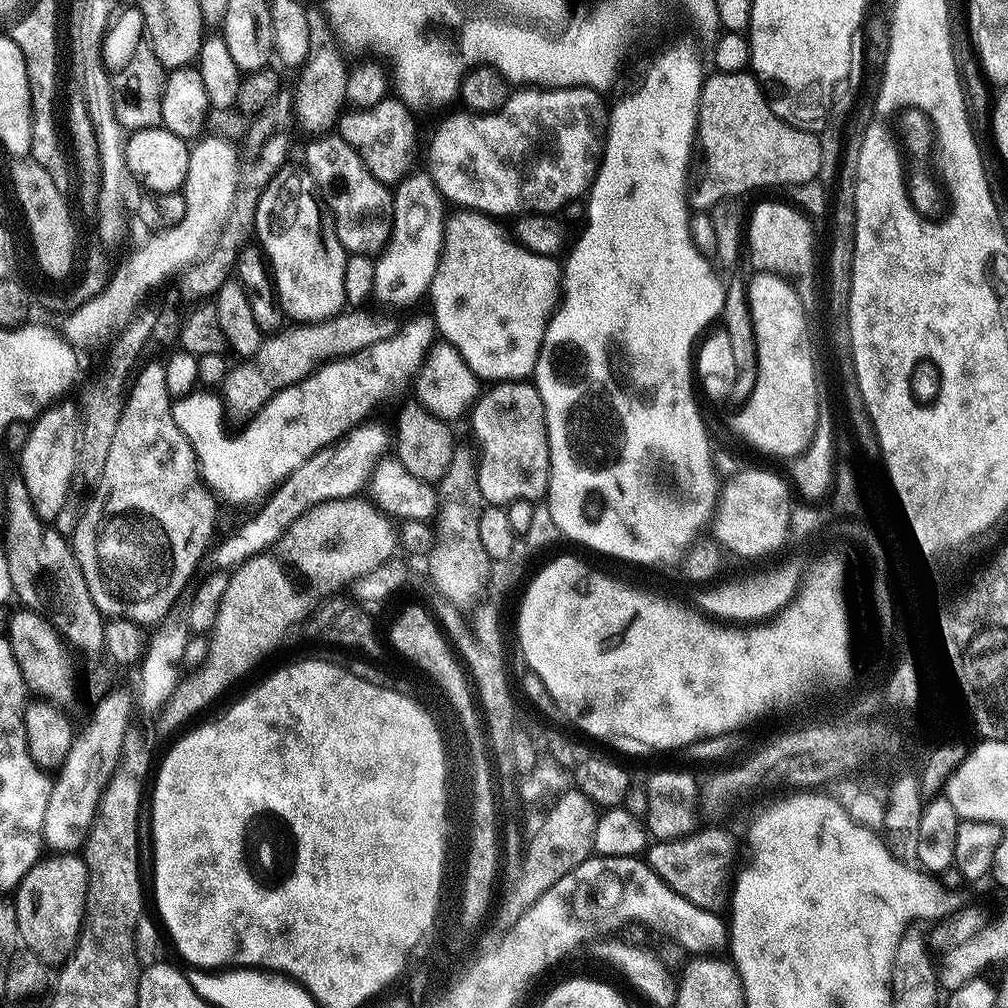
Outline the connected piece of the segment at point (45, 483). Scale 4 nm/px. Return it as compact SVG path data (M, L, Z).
M68 398L61 399L31 421L28 441L18 454L19 479L26 482L26 490L30 490L30 502L34 502L36 513L45 522L55 521L56 515L70 503L68 491L73 491L76 479L81 427L81 409L77 405L75 408Z

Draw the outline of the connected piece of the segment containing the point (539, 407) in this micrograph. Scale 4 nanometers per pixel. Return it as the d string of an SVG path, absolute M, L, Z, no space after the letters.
M505 380L485 387L470 409L472 432L480 443L476 465L478 486L488 506L507 506L516 500L540 502L548 495L550 446L544 403L535 383Z

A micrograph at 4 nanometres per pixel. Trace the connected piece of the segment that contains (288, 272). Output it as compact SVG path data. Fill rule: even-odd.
M285 166L270 178L258 198L254 236L270 265L276 298L289 321L315 322L342 312L349 253L338 238L312 175L303 167Z

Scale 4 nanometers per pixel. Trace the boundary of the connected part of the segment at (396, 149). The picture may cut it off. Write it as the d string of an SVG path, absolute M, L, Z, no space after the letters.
M386 98L369 108L352 106L341 111L338 134L343 140L350 142L350 146L354 146L358 158L362 158L366 170L370 170L370 174L374 174L374 178L378 178L378 182L395 186L413 169L412 154L416 150L416 120L412 117L412 112L413 109L399 98Z

